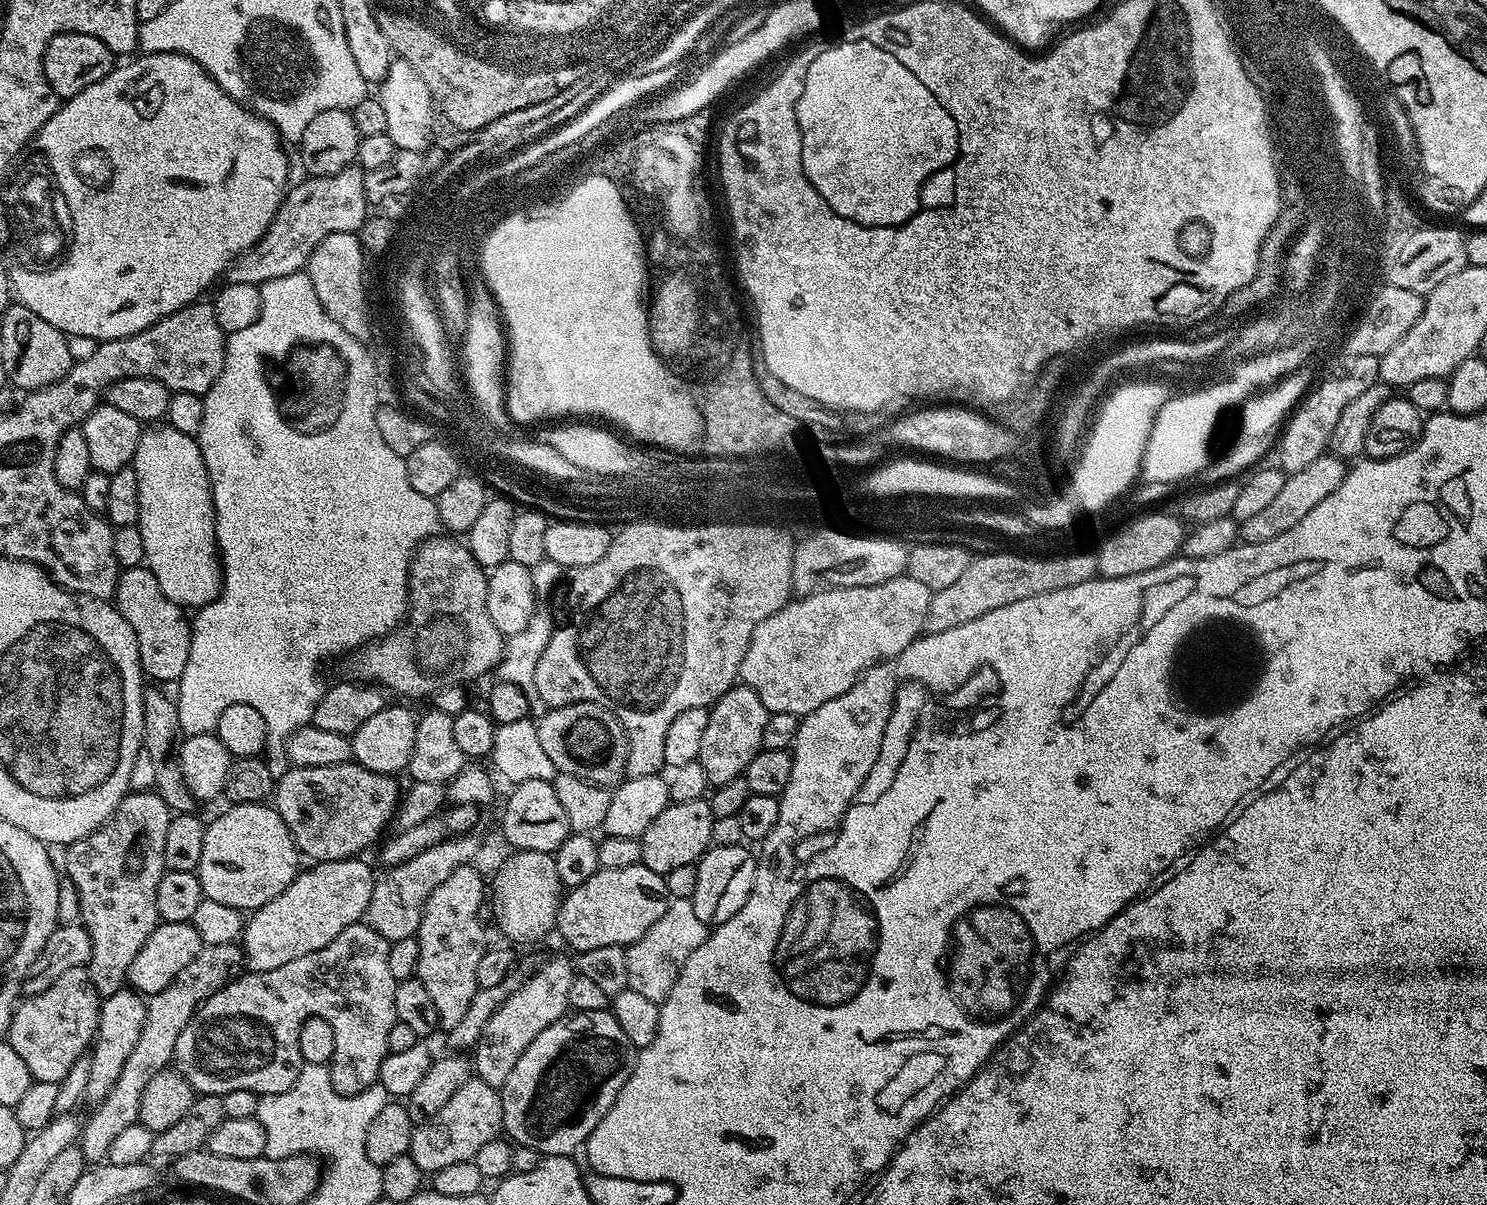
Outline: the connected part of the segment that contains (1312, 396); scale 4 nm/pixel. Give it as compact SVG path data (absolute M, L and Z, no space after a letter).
M1358 355L1348 364L1347 370L1349 372L1345 376L1324 380L1320 385L1317 383L1288 417L1278 441L1278 467L1281 472L1291 474L1306 470L1310 462L1328 452L1330 434L1334 434L1334 426L1342 415L1342 410L1346 410L1346 406L1353 398L1358 398L1358 394L1365 392L1371 384L1377 383L1380 375L1380 357Z

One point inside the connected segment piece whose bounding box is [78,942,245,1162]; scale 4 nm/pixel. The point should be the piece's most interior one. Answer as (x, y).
(169, 1012)

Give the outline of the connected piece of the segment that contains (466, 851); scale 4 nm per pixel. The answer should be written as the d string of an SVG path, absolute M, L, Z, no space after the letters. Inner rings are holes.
M472 834L453 836L441 844L422 850L422 854L416 854L414 858L398 866L381 871L374 886L374 894L370 894L370 906L364 915L367 924L390 942L415 936L420 929L424 907L433 890L442 886L442 882L450 878L458 865L472 864L475 861L480 844L474 837Z

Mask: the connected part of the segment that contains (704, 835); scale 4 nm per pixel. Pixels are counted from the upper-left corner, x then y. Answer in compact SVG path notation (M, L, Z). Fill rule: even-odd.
M707 799L669 803L668 808L662 810L662 814L658 814L658 818L650 822L650 826L646 826L646 830L639 838L642 846L640 863L654 870L654 874L663 877L668 876L670 870L676 869L677 866L696 864L712 844L710 829L715 821L712 805Z

